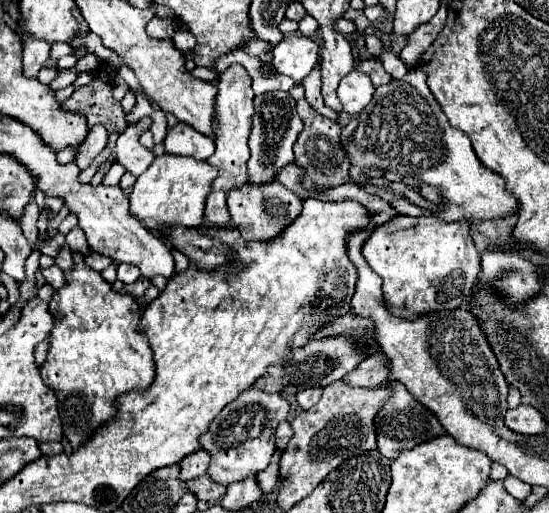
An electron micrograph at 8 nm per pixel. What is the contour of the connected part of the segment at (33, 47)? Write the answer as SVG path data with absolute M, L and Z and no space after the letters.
M18 28L16 32L22 36L22 44L24 44L24 74L28 78L36 78L40 68L48 62L50 44L46 44L44 40L30 40L30 36L22 32L22 28Z

